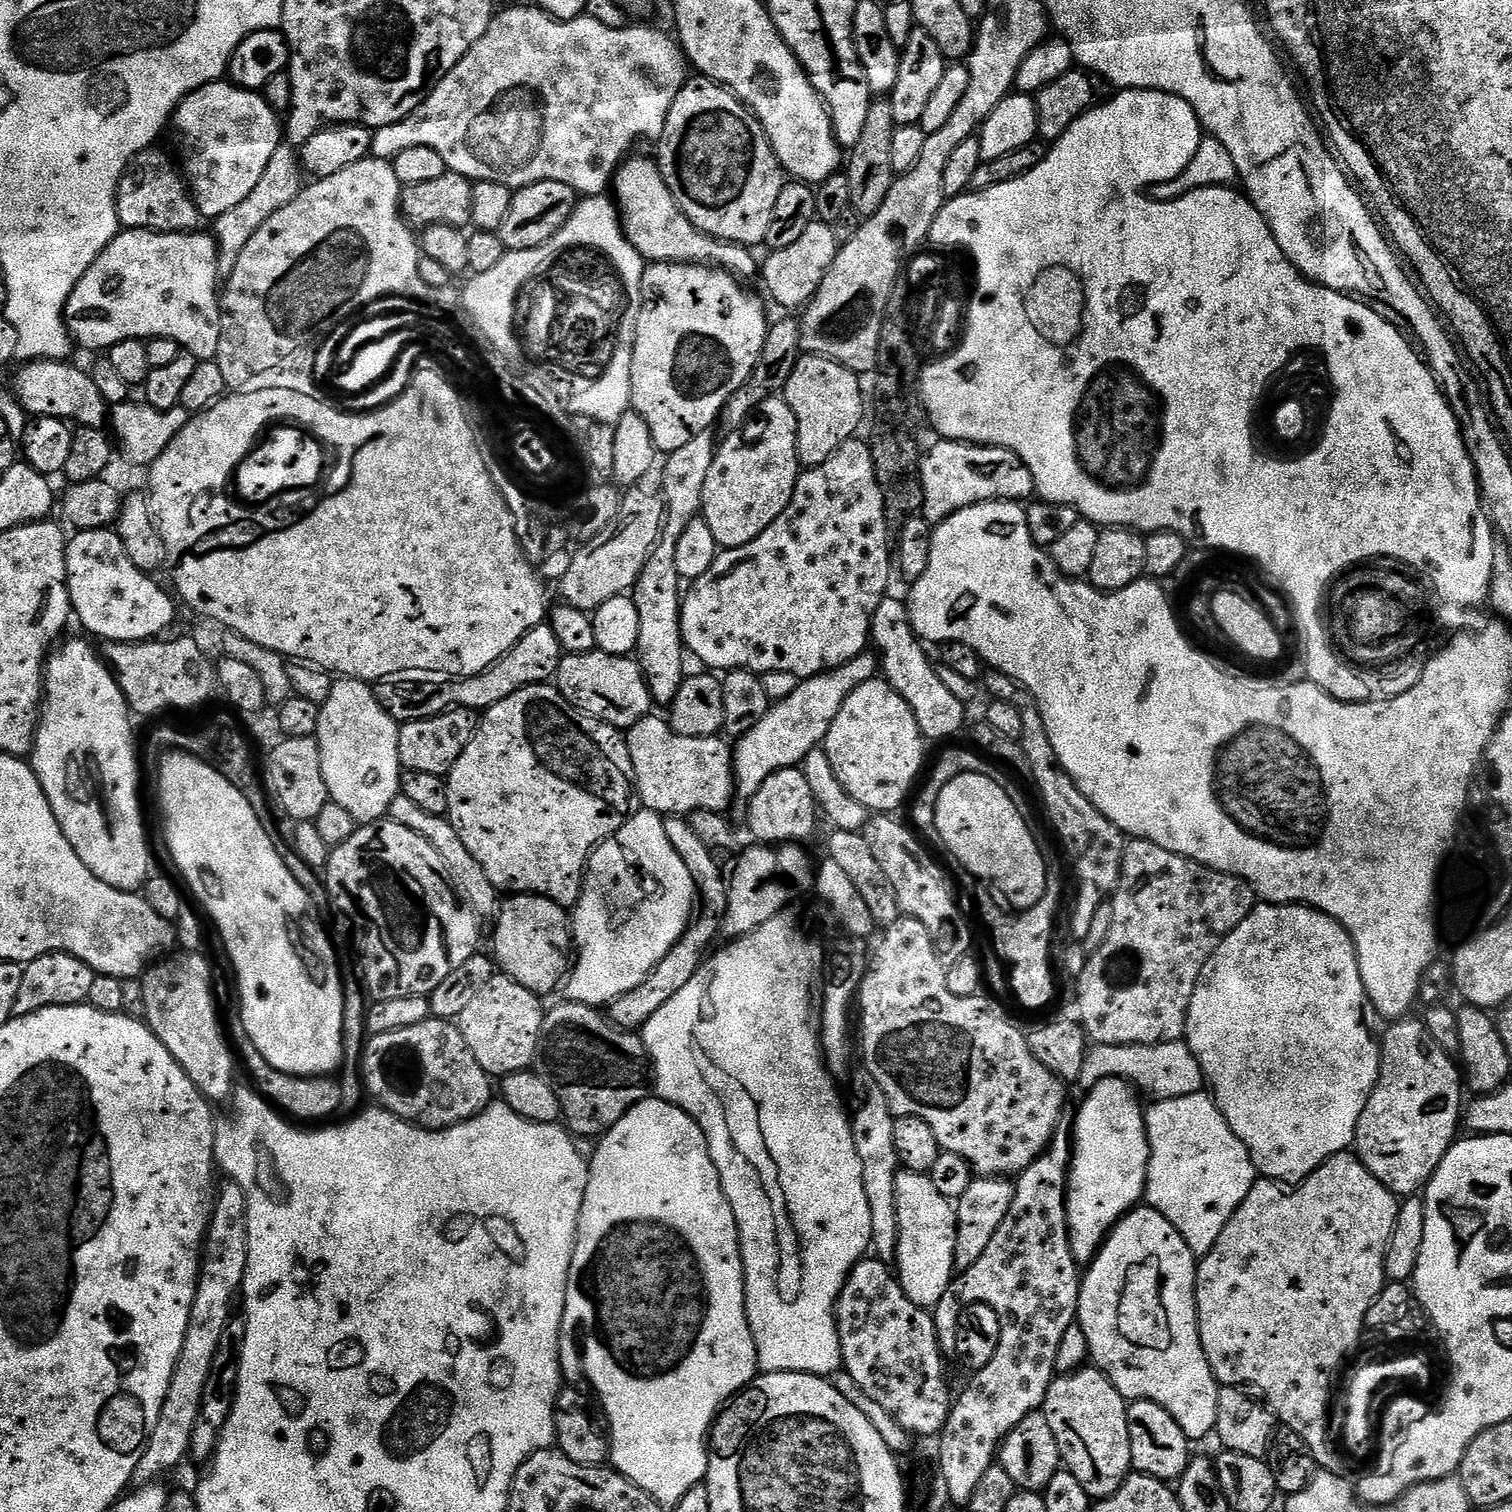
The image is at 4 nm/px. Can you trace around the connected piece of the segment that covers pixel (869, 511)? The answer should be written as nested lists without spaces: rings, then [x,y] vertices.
[[[853,438],[847,440],[842,446],[838,446],[838,450],[834,450],[834,454],[830,454],[830,458],[826,458],[826,462],[822,462],[818,466],[813,468],[804,468],[801,471],[800,477],[796,479],[796,485],[794,486],[794,494],[790,498],[790,502],[786,506],[786,510],[782,514],[778,514],[778,518],[774,518],[774,522],[770,522],[770,526],[766,526],[766,530],[762,530],[762,534],[758,534],[758,538],[754,538],[754,542],[746,542],[746,546],[738,546],[737,548],[726,548],[717,551],[714,562],[710,566],[710,570],[706,570],[706,574],[702,574],[702,578],[691,581],[690,587],[692,588],[683,593],[682,603],[680,606],[680,629],[682,630],[682,638],[684,639],[685,649],[689,653],[692,652],[701,660],[703,667],[708,670],[731,670],[733,668],[747,668],[749,672],[757,674],[763,674],[765,672],[773,672],[774,670],[783,670],[785,674],[794,674],[801,678],[807,678],[809,676],[817,676],[823,672],[829,672],[834,670],[838,666],[842,666],[846,662],[856,660],[859,657],[859,652],[869,647],[870,633],[872,631],[872,615],[874,610],[878,607],[881,600],[885,599],[886,593],[884,592],[888,588],[888,579],[894,576],[894,556],[890,551],[890,540],[888,544],[888,531],[890,531],[890,525],[886,514],[884,513],[884,503],[882,502],[882,490],[878,490],[878,478],[874,474],[874,458],[872,457],[871,447],[867,443],[864,444],[860,441],[860,438]]]

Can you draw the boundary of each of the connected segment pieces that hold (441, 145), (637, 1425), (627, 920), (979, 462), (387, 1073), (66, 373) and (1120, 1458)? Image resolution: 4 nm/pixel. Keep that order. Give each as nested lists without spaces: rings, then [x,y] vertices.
[[[539,6],[508,8],[505,12],[497,11],[492,17],[486,34],[482,34],[482,38],[478,38],[475,46],[466,53],[455,68],[456,76],[468,75],[468,88],[462,89],[460,96],[454,97],[453,100],[438,101],[436,108],[440,112],[430,113],[421,124],[416,121],[416,118],[412,118],[393,127],[391,131],[388,128],[375,129],[375,143],[378,148],[384,151],[381,153],[388,158],[394,158],[402,150],[410,150],[419,144],[430,146],[442,154],[451,171],[467,176],[473,182],[489,180],[505,184],[510,189],[519,190],[543,180],[553,180],[554,182],[566,182],[566,186],[570,186],[576,193],[583,194],[585,197],[605,195],[609,191],[616,173],[620,171],[620,165],[629,159],[628,151],[643,136],[660,136],[663,134],[664,128],[669,127],[670,110],[690,76],[690,61],[685,56],[683,47],[673,37],[672,40],[666,33],[659,32],[656,28],[635,28],[635,26],[611,28],[602,26],[602,22],[598,22],[586,14],[573,20],[556,20]]]
[[[652,1094],[646,1100],[639,1100],[635,1106],[625,1114],[622,1119],[599,1137],[596,1153],[590,1156],[588,1166],[588,1185],[586,1186],[586,1194],[582,1202],[582,1210],[578,1214],[578,1230],[576,1231],[576,1241],[574,1242],[574,1254],[570,1262],[570,1270],[568,1271],[568,1281],[566,1282],[566,1310],[562,1314],[562,1330],[560,1331],[560,1366],[561,1369],[577,1368],[582,1375],[588,1379],[588,1384],[593,1388],[595,1399],[598,1401],[599,1407],[602,1409],[602,1415],[606,1421],[607,1427],[610,1429],[610,1464],[615,1471],[621,1472],[627,1480],[639,1485],[640,1488],[646,1490],[646,1494],[650,1494],[662,1506],[674,1506],[683,1498],[692,1488],[701,1487],[705,1483],[708,1475],[708,1450],[710,1447],[709,1436],[712,1431],[712,1425],[718,1413],[739,1393],[748,1387],[758,1375],[758,1365],[756,1362],[756,1347],[754,1346],[754,1338],[750,1334],[750,1326],[746,1318],[746,1302],[744,1301],[744,1263],[742,1262],[742,1254],[740,1253],[740,1231],[736,1225],[734,1218],[734,1210],[730,1210],[730,1202],[726,1198],[726,1194],[722,1190],[722,1182],[718,1178],[718,1170],[714,1166],[714,1162],[710,1158],[710,1150],[706,1142],[706,1134],[701,1130],[700,1123],[694,1118],[690,1118],[690,1114],[686,1114],[686,1110],[682,1110],[677,1104],[671,1104],[660,1099],[659,1096]]]
[[[643,814],[626,824],[626,846],[618,838],[602,840],[588,858],[580,901],[570,916],[570,931],[574,941],[574,963],[563,985],[567,999],[573,1004],[589,1004],[594,1009],[610,1006],[622,994],[630,994],[670,954],[670,950],[684,936],[694,916],[695,888],[678,850],[670,846],[666,830],[658,827],[655,815]]]
[[[937,439],[932,449],[921,455],[918,465],[920,489],[924,499],[922,515],[929,524],[941,524],[958,510],[991,500],[1028,502],[1033,499],[1036,487],[1034,478],[1009,448],[993,448],[991,444],[970,444],[962,440]]]
[[[429,1018],[418,1026],[373,1036],[364,1045],[362,1059],[364,1084],[373,1101],[420,1128],[449,1128],[474,1118],[493,1103],[493,1081],[478,1066],[478,1058],[470,1054],[466,1038],[451,1020]]]
[[[34,360],[23,365],[24,369],[16,376],[16,388],[14,387],[15,399],[19,400],[28,414],[55,414],[65,422],[71,422],[76,426],[85,428],[103,429],[104,419],[109,419],[110,406],[98,394],[98,386],[94,386],[91,375],[80,368],[75,368],[72,362],[63,360]]]
[[[1084,1366],[1067,1375],[1057,1375],[1044,1399],[1042,1409],[1046,1422],[1050,1422],[1050,1430],[1054,1430],[1054,1442],[1058,1442],[1060,1459],[1063,1467],[1074,1478],[1078,1478],[1082,1490],[1092,1497],[1093,1501],[1104,1500],[1114,1494],[1133,1471],[1132,1455],[1130,1454],[1130,1430],[1128,1429],[1129,1401],[1095,1366]]]

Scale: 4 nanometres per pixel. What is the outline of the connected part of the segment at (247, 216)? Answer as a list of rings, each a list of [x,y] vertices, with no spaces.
[[[282,146],[276,152],[271,166],[267,168],[262,182],[258,182],[258,186],[254,186],[254,191],[243,202],[238,202],[238,206],[234,206],[234,210],[226,210],[226,214],[215,217],[216,229],[214,232],[218,237],[221,273],[231,272],[232,267],[238,262],[238,254],[242,254],[246,242],[250,242],[250,238],[254,238],[258,226],[262,226],[262,222],[266,222],[266,218],[270,218],[270,214],[278,214],[278,210],[282,210],[282,206],[290,206],[290,202],[294,202],[294,198],[298,198],[298,194],[305,184],[306,176],[302,171],[302,161],[299,155],[291,147]]]

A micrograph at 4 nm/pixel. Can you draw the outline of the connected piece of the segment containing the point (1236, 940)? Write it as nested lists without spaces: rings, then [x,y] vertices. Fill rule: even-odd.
[[[1257,903],[1252,913],[1224,939],[1222,946],[1214,950],[1210,962],[1206,962],[1198,978],[1194,998],[1188,1007],[1186,1043],[1196,1061],[1200,1063],[1205,1081],[1210,1085],[1211,1095],[1226,1118],[1230,1130],[1234,1130],[1242,1146],[1246,1146],[1253,1166],[1263,1179],[1274,1180],[1285,1186],[1298,1185],[1307,1176],[1314,1174],[1314,1170],[1318,1170],[1318,1166],[1326,1163],[1331,1156],[1349,1151],[1355,1145],[1358,1118],[1362,1118],[1362,1110],[1366,1110],[1366,1102],[1380,1077],[1380,1044],[1377,1037],[1375,1040],[1368,1033],[1364,1008],[1366,1009],[1366,997],[1351,934],[1325,912],[1303,904]]]

